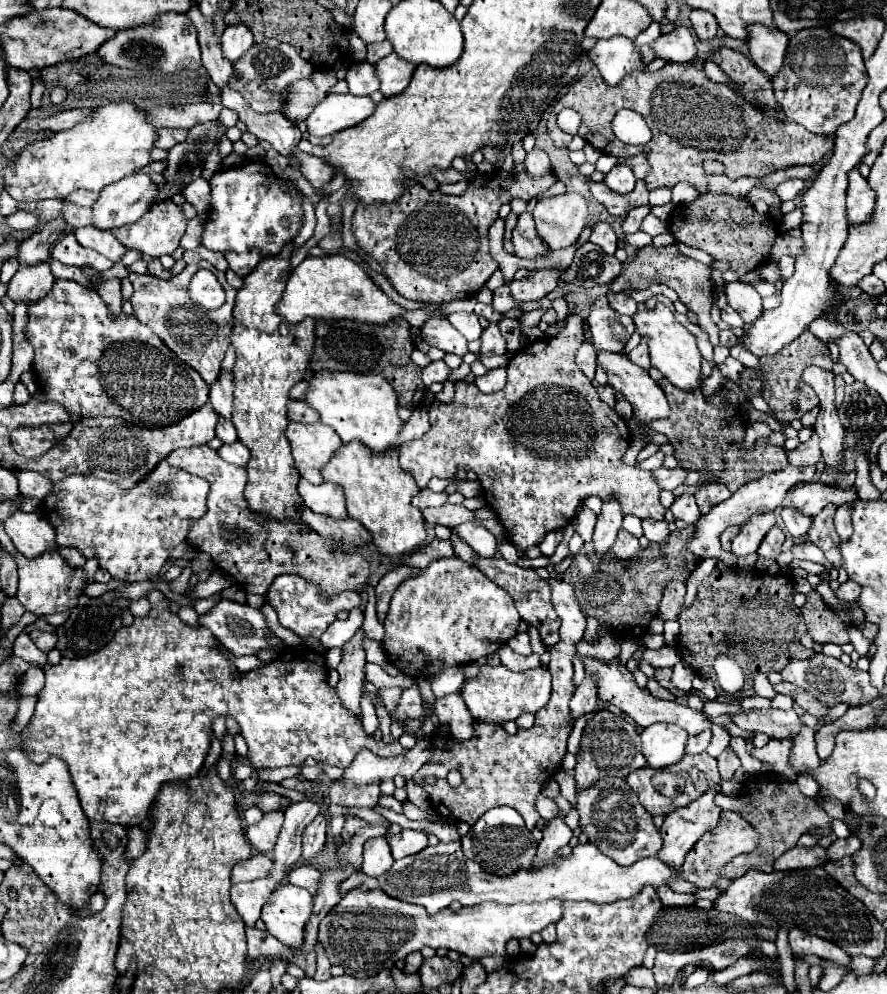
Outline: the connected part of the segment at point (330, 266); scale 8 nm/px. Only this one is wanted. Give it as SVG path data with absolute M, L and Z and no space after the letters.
M340 254L324 256L324 258L308 256L300 266L296 266L288 278L284 298L280 300L276 310L290 324L302 322L306 316L310 316L310 318L326 318L326 320L348 318L348 320L380 324L380 326L408 312L406 308L390 300L358 264L354 264L352 260Z

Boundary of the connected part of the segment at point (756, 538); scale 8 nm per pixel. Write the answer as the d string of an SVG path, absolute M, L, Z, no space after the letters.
M758 514L758 518L752 518L740 534L732 540L732 554L734 556L748 556L754 554L766 536L766 532L774 526L774 514Z

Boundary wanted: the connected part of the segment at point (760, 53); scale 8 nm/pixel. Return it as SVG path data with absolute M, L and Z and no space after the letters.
M750 26L750 54L754 64L770 76L778 76L788 52L790 38L768 26Z

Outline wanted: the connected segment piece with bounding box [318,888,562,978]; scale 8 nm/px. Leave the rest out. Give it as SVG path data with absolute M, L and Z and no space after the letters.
M360 888L350 890L320 922L318 940L324 944L330 962L342 966L354 978L374 978L380 970L392 968L396 960L404 960L410 952L420 950L422 946L458 950L460 954L482 962L486 972L500 970L506 964L506 942L516 938L530 938L534 932L540 932L548 924L554 924L562 918L562 902L550 898L544 902L532 904L478 904L470 908L460 908L458 912L440 910L438 914L428 914L422 906L406 904L390 898L382 890L362 892Z

